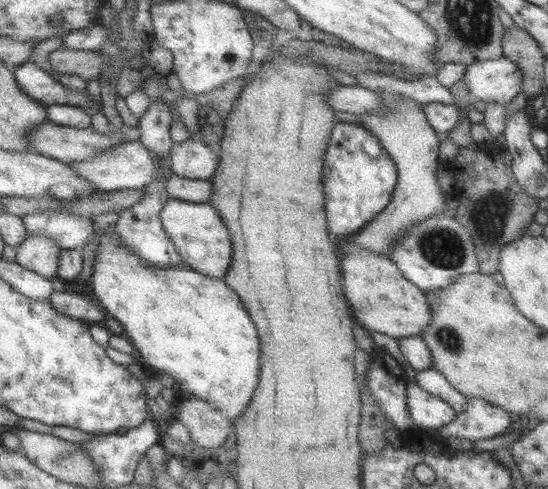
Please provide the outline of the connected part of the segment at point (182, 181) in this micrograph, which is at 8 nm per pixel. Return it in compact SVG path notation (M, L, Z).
M177 174L170 177L168 188L173 198L202 204L211 203L214 194L212 180L191 179Z

